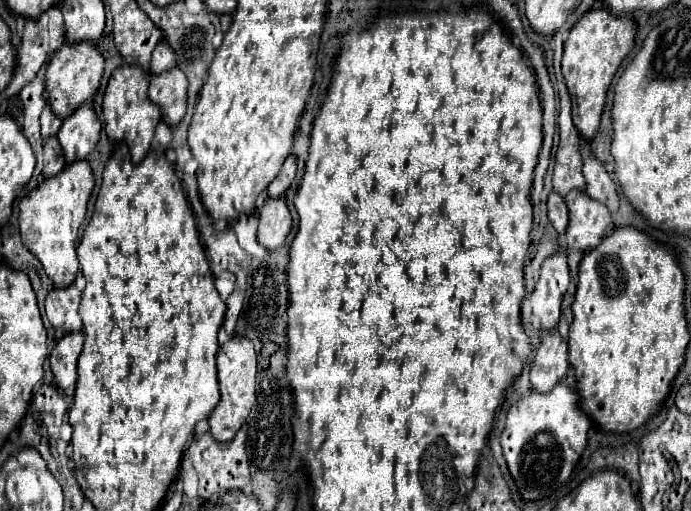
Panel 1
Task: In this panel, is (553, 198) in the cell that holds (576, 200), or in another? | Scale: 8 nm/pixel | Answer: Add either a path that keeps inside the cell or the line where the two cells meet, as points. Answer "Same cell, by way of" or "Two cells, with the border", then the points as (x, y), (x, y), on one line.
Two cells, with the border (562, 239), (565, 235), (566, 227), (569, 223), (569, 211), (565, 202), (565, 198)

